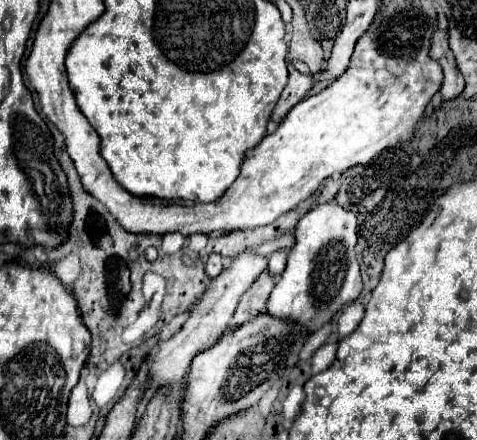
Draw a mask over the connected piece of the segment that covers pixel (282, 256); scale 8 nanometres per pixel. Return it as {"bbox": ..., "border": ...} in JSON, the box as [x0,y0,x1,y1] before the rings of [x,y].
{"bbox":[269,249,287,275],"border":[[[279,249],[275,251],[271,257],[271,265],[269,265],[269,271],[273,275],[279,275],[283,269],[285,269],[285,261],[287,261],[287,249]]]}

